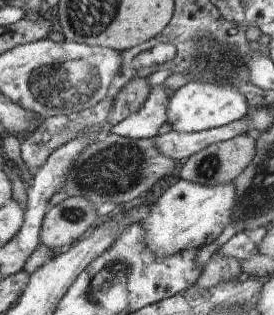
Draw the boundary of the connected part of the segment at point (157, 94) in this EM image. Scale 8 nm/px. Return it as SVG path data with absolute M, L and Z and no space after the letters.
M165 85L150 88L149 98L145 100L143 108L123 122L113 125L111 133L135 140L156 137L159 128L167 121L167 104L171 96L169 93Z

